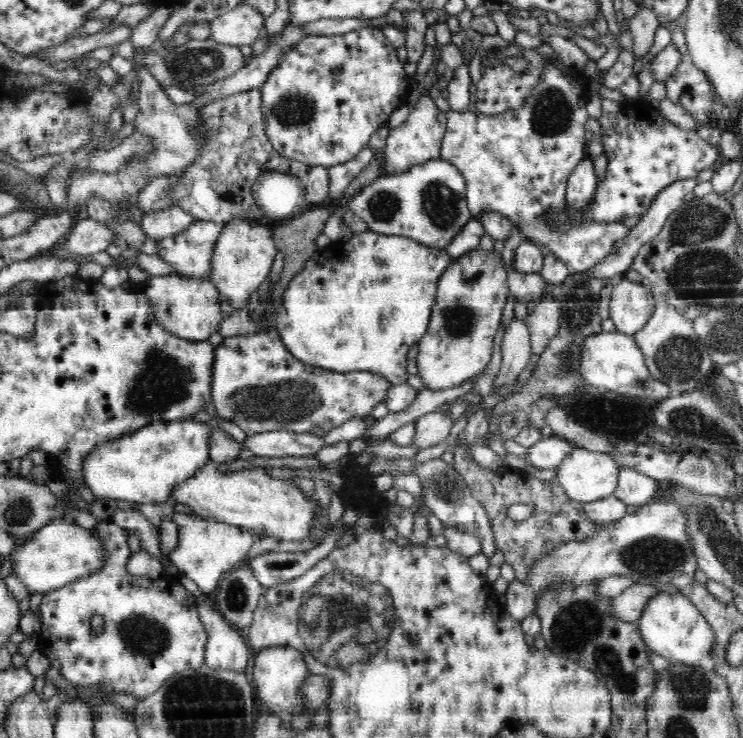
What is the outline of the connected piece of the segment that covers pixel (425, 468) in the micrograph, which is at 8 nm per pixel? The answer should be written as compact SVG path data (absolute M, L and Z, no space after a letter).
M439 457L415 463L413 472L420 480L424 504L430 508L434 516L438 517L444 526L450 525L477 536L481 540L481 551L490 558L496 552L497 546L487 510L472 494L464 478L456 472L451 459Z

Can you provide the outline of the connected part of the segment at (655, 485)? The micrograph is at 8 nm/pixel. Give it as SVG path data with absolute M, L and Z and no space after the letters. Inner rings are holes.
M621 468L618 472L617 490L613 496L630 506L646 506L657 499L662 482L650 478L634 469Z

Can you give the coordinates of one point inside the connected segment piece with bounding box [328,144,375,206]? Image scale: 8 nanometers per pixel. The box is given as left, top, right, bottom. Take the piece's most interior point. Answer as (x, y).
(340, 176)

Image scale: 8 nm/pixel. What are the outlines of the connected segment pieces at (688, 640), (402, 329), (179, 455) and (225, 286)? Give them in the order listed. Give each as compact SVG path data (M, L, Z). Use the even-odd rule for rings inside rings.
M664 591L658 592L654 598L648 600L642 616L636 623L640 627L646 646L660 656L664 656L671 663L708 666L707 657L712 654L714 629L688 597Z
M371 230L333 242L308 258L304 270L286 288L277 290L282 302L274 329L286 348L307 365L335 373L378 373L393 385L402 385L409 376L407 363L413 356L410 348L426 334L437 283L453 262L454 258L446 250L426 247L410 238L372 233Z
M189 419L178 421L178 426L154 426L154 430L142 430L142 434L134 432L134 438L126 438L126 442L118 442L118 446L106 446L102 454L94 454L94 462L90 462L90 490L102 499L113 498L116 501L126 500L139 504L166 502L182 482L189 481L210 462L212 430L213 423Z
M232 218L221 227L220 237L215 243L211 258L210 281L234 310L246 309L250 300L255 300L256 304L254 294L271 274L276 254L272 229L258 224L257 221L250 221L250 218Z

